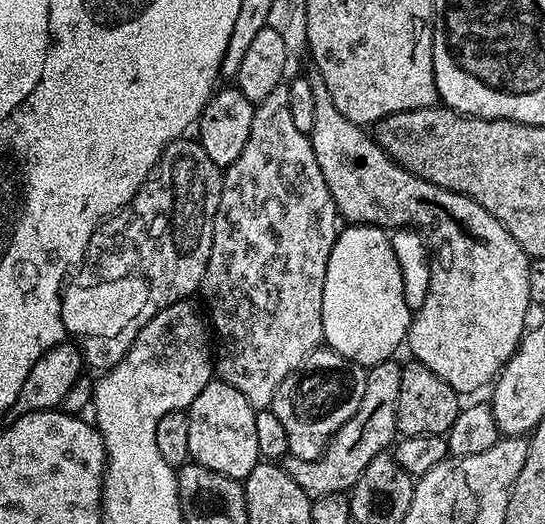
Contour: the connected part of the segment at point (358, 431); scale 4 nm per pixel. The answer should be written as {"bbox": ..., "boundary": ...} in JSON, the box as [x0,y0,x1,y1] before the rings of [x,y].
{"bbox":[282,360,401,500],"boundary":[[[389,360],[371,367],[368,370],[368,383],[366,392],[362,396],[362,404],[358,404],[358,412],[350,416],[350,420],[346,420],[342,428],[338,428],[338,432],[324,449],[323,456],[314,460],[285,457],[282,462],[283,470],[312,500],[327,494],[343,494],[351,491],[358,476],[366,472],[366,464],[370,464],[370,460],[374,460],[379,454],[385,453],[397,437],[396,409],[398,408],[398,392],[401,388],[401,363]]]}

